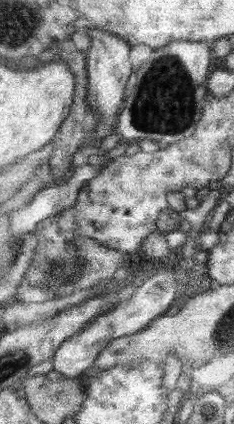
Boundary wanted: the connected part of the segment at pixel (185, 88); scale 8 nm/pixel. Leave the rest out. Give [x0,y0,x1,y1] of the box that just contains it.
[114,40,212,144]

